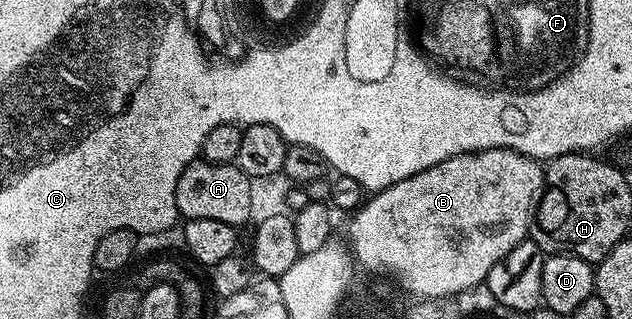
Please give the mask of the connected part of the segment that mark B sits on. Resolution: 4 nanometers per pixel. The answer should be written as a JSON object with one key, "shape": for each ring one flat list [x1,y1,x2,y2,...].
{"shape":[[478,149,476,153,461,153,395,183,390,189,374,192,370,196,373,198,349,225,353,253,365,264,362,266,366,270,400,274,400,284,406,290,409,288,414,298,468,293,488,278,495,263,502,261,520,241,530,236,544,192,545,171,534,158,513,149]]}

